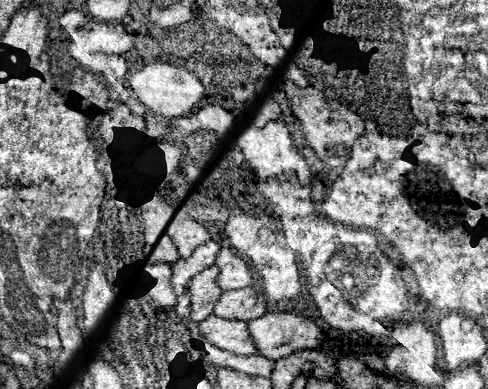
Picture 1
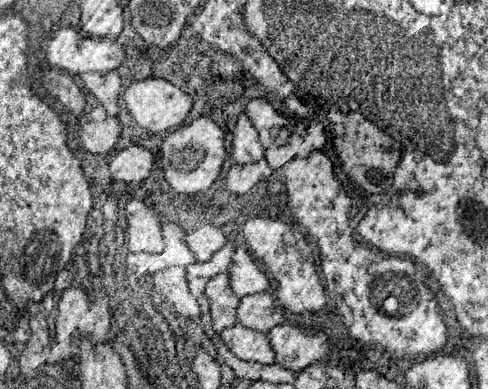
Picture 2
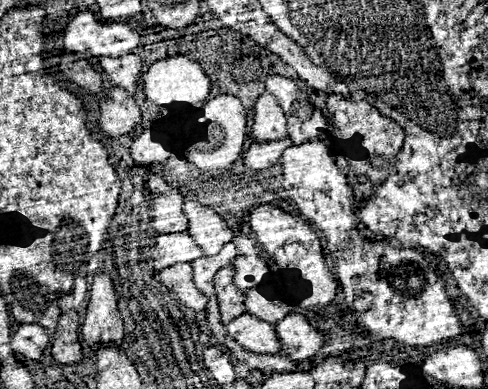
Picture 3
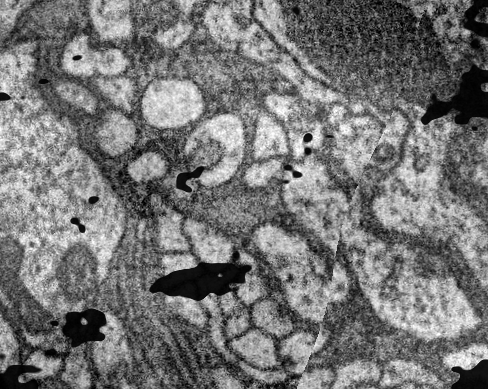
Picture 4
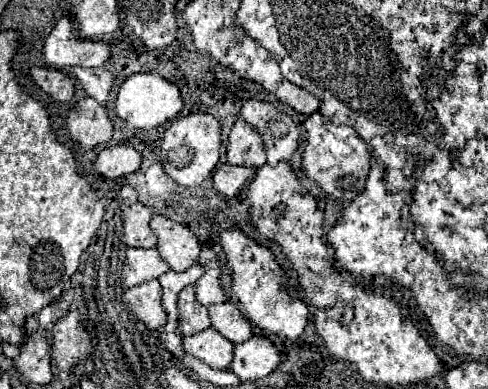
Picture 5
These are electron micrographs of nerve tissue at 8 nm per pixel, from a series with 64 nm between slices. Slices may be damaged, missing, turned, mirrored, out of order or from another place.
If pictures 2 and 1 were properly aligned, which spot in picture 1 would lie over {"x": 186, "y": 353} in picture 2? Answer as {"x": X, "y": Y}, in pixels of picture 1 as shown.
{"x": 150, "y": 338}

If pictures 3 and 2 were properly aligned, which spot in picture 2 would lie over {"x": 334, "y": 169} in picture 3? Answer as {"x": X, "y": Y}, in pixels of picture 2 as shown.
{"x": 326, "y": 182}

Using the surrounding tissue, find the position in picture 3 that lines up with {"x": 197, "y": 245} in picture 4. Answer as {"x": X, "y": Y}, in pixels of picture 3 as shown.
{"x": 189, "y": 228}

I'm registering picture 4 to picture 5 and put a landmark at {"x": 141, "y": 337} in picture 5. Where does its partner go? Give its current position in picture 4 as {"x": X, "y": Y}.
{"x": 177, "y": 342}

